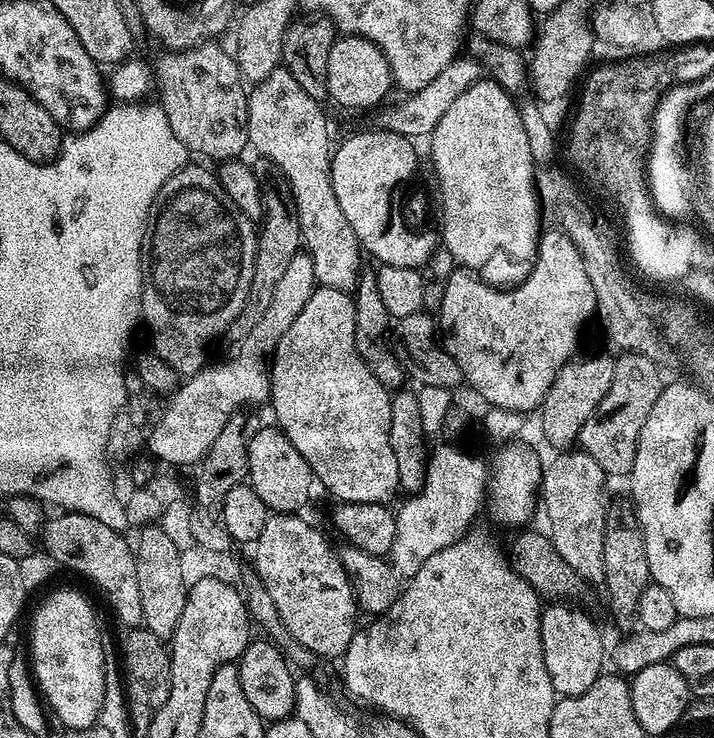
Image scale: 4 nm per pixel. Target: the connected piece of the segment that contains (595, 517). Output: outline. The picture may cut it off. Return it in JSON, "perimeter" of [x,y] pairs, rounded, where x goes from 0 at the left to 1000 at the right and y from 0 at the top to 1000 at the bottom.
{"perimeter":[[[728,560],[727,565],[730,575],[724,579],[725,588],[723,593],[739,603],[739,606],[751,614],[758,629],[756,675],[761,690],[762,686],[765,688],[765,699],[770,710],[768,725],[773,732],[773,738],[782,745],[782,751],[787,755],[789,760],[800,770],[805,770],[807,775],[811,776],[822,790],[829,791],[829,789],[832,789],[836,794],[842,793],[847,786],[845,751],[846,724],[854,699],[854,692],[852,694],[852,659],[849,656],[852,654],[852,646],[838,626],[835,626],[832,621],[828,621],[826,615],[821,615],[814,607],[801,607],[770,614],[770,603],[755,562]]]}

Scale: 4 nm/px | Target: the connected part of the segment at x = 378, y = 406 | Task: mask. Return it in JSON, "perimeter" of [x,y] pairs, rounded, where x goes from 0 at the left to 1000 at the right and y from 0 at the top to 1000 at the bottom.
{"perimeter":[[[444,389],[441,396],[434,398],[434,409],[423,415],[423,425],[412,431],[406,440],[406,447],[401,447],[396,461],[389,463],[387,476],[382,477],[378,489],[378,508],[381,511],[381,528],[378,533],[378,549],[381,558],[387,562],[385,573],[412,599],[417,615],[429,621],[434,631],[438,646],[444,652],[454,654],[454,661],[459,667],[466,667],[476,680],[500,683],[501,680],[518,680],[520,683],[536,683],[548,679],[548,672],[557,667],[560,661],[560,649],[557,648],[557,625],[552,621],[552,610],[546,610],[546,545],[549,543],[545,527],[524,512],[524,507],[517,501],[515,492],[501,480],[499,473],[499,421],[493,413],[493,401],[479,393],[462,393],[461,390]]]}

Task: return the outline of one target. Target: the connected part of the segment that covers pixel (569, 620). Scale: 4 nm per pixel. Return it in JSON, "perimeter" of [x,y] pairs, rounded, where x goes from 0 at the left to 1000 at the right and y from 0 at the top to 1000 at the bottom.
{"perimeter":[[[773,816],[758,828],[756,858],[759,859],[759,886],[765,897],[765,913],[776,930],[780,944],[808,943],[826,930],[847,909],[849,878],[840,863],[840,851],[801,816]]]}

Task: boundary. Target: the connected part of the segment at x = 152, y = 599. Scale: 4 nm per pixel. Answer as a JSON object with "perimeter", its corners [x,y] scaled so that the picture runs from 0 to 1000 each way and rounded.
{"perimeter":[[[221,710],[207,711],[195,720],[188,747],[193,767],[195,799],[199,806],[200,850],[224,866],[239,866],[255,835],[263,809],[263,782],[258,778],[256,749]]]}

